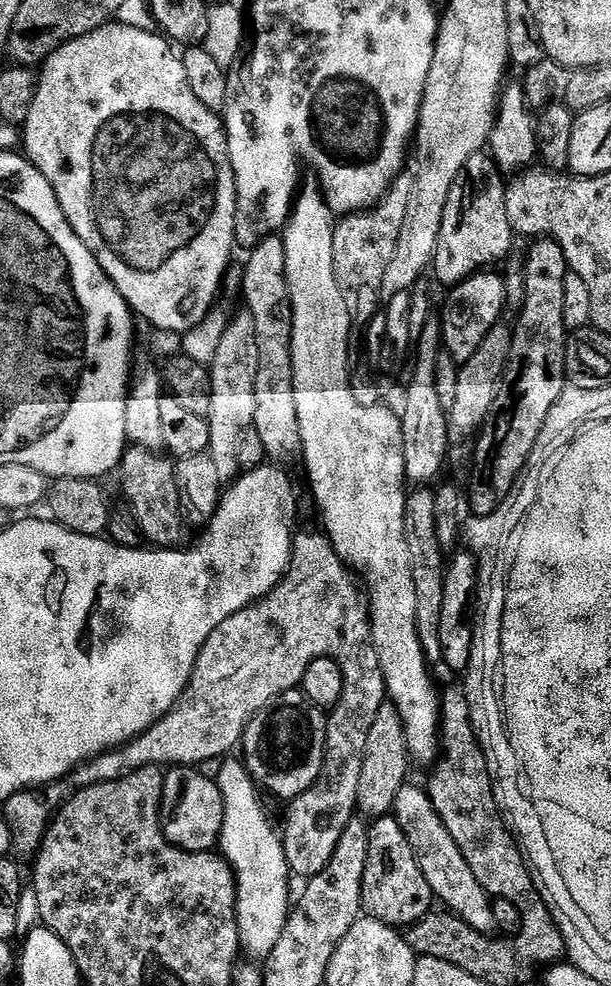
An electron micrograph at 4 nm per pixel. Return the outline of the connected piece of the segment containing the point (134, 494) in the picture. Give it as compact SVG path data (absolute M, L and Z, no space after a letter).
M125 447L118 477L120 476L120 488L124 491L124 500L128 503L125 504L127 511L134 517L141 537L153 547L168 550L181 543L182 509L175 463L167 455L160 455L164 454L151 448Z

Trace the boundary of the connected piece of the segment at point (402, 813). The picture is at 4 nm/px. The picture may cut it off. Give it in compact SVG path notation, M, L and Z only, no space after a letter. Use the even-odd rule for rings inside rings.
M406 786L398 794L394 815L406 834L406 842L410 842L410 850L414 850L422 874L426 874L426 882L430 882L433 897L439 903L441 900L444 903L441 905L447 911L474 930L485 934L495 933L497 927L492 897L486 890L482 890L482 886L478 886L478 878L474 878L470 866L466 866L466 858L462 858L462 852L458 850L458 846L454 846L454 838L450 838L446 826L442 826L427 791L423 787L412 787Z

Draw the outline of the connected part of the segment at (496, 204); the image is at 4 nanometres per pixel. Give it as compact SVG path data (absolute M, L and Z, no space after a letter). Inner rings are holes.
M487 151L475 152L466 166L462 166L450 190L450 202L446 202L446 214L442 214L442 230L438 234L434 272L436 268L437 278L447 286L461 284L469 276L496 266L492 264L511 250L512 240L510 218L506 218L505 177Z

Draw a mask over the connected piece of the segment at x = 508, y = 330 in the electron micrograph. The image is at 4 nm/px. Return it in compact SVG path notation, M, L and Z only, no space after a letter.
M501 322L495 324L482 338L482 346L474 350L474 358L459 365L458 374L458 391L454 406L447 409L448 416L448 435L456 436L473 436L484 427L484 422L492 412L492 407L496 401L496 395L500 392L500 382L504 378L504 372L508 368L508 359L512 349L512 334L514 328L510 323Z

